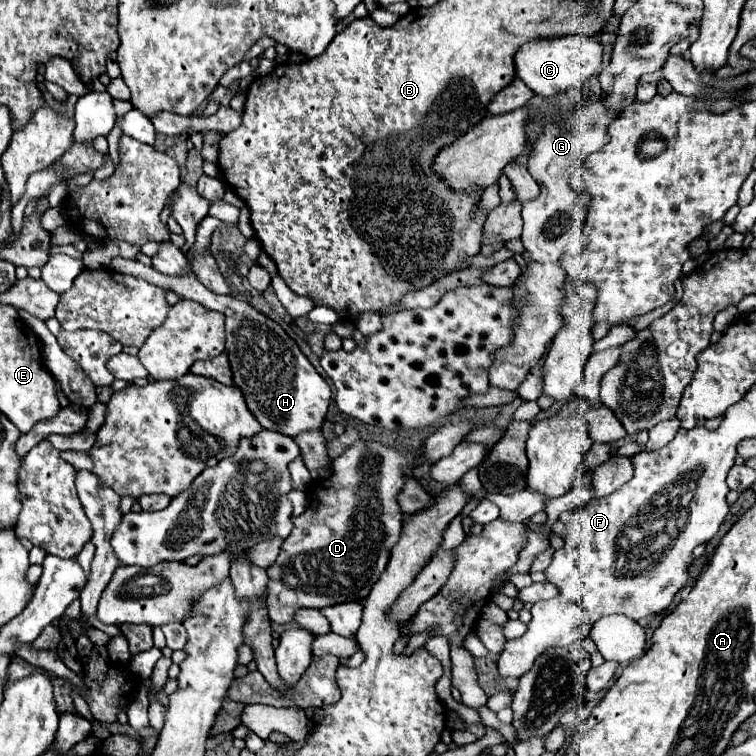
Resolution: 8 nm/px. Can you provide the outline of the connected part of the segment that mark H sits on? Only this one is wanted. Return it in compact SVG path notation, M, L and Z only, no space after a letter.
M205 217L197 225L197 235L195 243L189 247L187 263L189 263L189 273L183 275L163 275L151 265L143 265L133 259L121 259L115 257L111 261L111 269L117 273L127 273L133 277L139 277L143 281L149 281L151 285L157 285L165 291L173 291L181 299L191 299L197 301L209 309L221 311L225 315L225 331L227 331L227 357L231 363L233 371L233 381L241 389L247 409L253 413L253 417L261 423L263 429L267 431L277 431L287 437L297 437L303 431L319 431L325 413L329 407L331 399L331 389L325 383L325 379L315 371L315 367L309 363L309 359L301 353L299 345L285 333L285 329L251 307L247 301L229 297L229 295L217 295L209 291L205 285L199 283L197 275L191 269L191 259L199 255L209 255L209 245L211 245L211 233L223 225L215 217Z

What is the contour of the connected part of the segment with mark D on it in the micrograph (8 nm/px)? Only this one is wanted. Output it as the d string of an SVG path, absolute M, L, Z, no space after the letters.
M355 441L341 457L333 461L333 475L323 483L311 487L311 505L309 509L293 517L293 531L283 541L281 551L275 563L267 569L269 575L269 619L273 623L289 623L299 607L323 609L337 603L361 601L369 595L369 589L375 585L379 575L389 563L391 547L399 541L403 527L403 513L397 505L397 495L405 483L403 467L407 461L413 465L417 453L407 455L397 449L385 447L377 441Z

